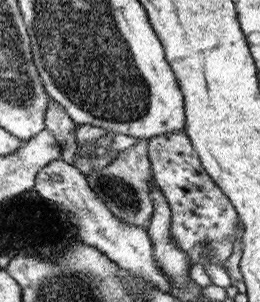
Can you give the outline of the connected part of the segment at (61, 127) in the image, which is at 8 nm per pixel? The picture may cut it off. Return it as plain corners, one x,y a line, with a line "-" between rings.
50,99
46,106
44,129
48,130
52,134
52,138
56,138
56,142
59,143
60,160
74,166
74,157
78,150
75,136
77,124
70,121
70,117
54,102
54,99

